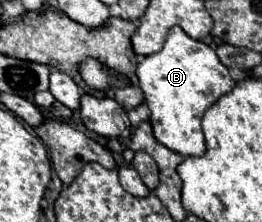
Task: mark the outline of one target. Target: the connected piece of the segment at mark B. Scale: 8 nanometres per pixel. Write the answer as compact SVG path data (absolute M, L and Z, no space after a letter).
M172 27L162 51L144 57L136 75L150 109L154 139L184 157L204 155L206 141L202 133L202 115L220 99L220 95L228 93L236 85L214 49L188 37L180 27Z

